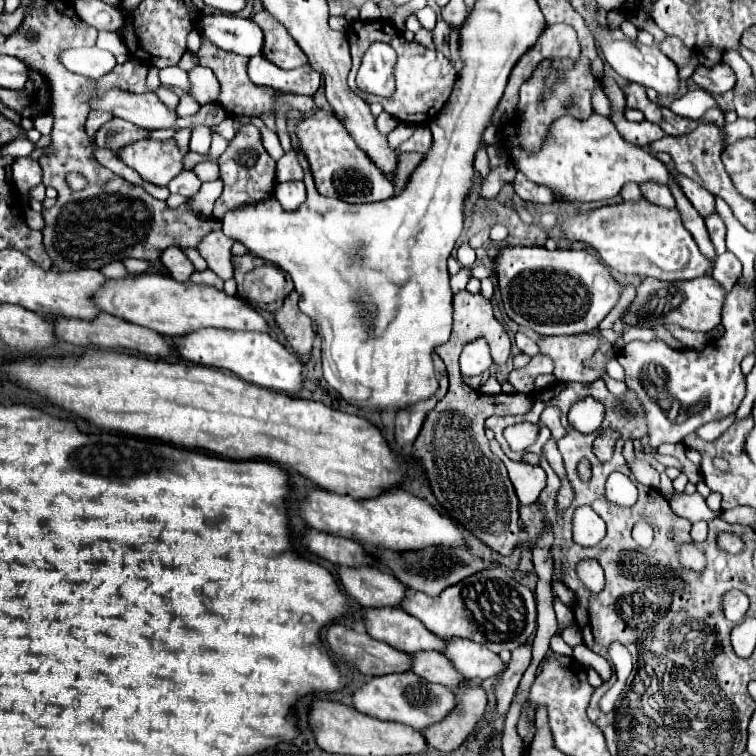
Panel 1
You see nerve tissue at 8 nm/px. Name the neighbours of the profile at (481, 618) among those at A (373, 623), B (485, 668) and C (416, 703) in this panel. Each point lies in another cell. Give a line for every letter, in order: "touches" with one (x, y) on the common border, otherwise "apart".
A: touches (421, 622)
B: touches (474, 641)
C: apart

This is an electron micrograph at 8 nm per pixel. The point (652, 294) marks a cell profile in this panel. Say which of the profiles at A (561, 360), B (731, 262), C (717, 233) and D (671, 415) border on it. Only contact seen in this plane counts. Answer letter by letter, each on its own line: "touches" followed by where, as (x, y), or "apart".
A: apart
B: touches (719, 284)
C: apart
D: touches (721, 307)

